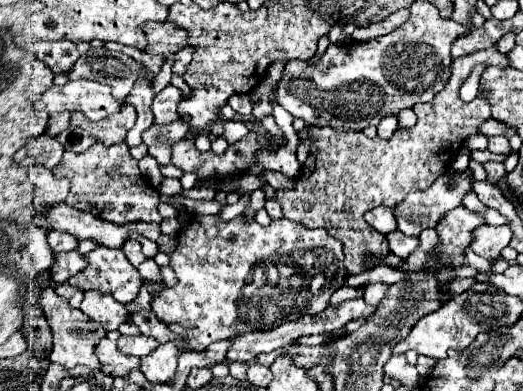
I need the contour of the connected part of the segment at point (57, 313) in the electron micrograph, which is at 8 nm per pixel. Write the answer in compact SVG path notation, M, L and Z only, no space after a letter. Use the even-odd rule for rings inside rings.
M47 287L43 291L43 295L39 299L39 307L45 311L49 327L53 331L53 351L49 355L51 363L59 363L61 367L85 365L85 367L99 369L99 359L95 359L95 343L99 343L99 339L107 337L107 331L103 327L99 327L99 323L87 319L87 315L83 315L79 309L71 307L67 303L67 299L55 295L55 291L51 287Z

